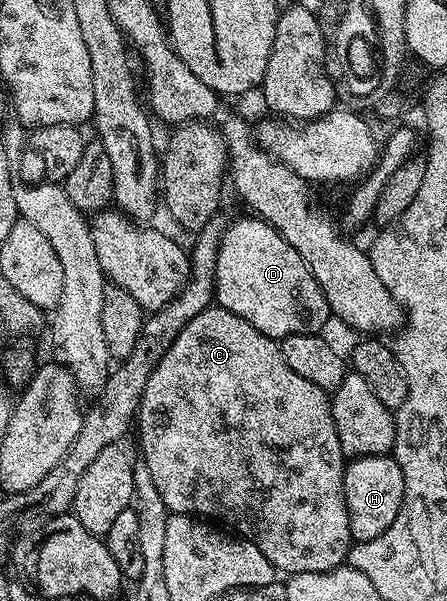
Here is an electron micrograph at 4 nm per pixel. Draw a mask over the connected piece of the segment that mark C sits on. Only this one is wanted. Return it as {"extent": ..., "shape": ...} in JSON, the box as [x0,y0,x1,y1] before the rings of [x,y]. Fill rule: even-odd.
{"extent":[138,305,354,576],"shape":[[[219,305],[207,307],[205,311],[198,313],[198,317],[194,317],[194,321],[190,321],[190,325],[186,325],[186,329],[178,333],[174,345],[166,349],[162,361],[158,361],[154,373],[150,373],[146,389],[140,398],[138,427],[139,423],[140,451],[144,454],[142,462],[150,471],[154,485],[157,486],[158,493],[161,494],[162,501],[171,514],[207,517],[209,520],[221,519],[222,522],[229,523],[233,527],[231,530],[239,538],[246,539],[258,545],[258,549],[262,549],[266,561],[270,561],[277,572],[288,571],[289,576],[332,571],[347,560],[349,548],[352,547],[354,540],[344,500],[346,456],[338,441],[329,392],[323,391],[306,377],[298,377],[298,373],[294,373],[294,369],[286,365],[279,342],[254,329],[250,321],[242,321],[242,317],[230,313]]]}

